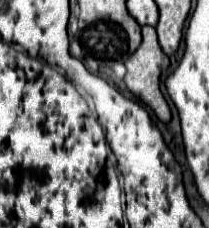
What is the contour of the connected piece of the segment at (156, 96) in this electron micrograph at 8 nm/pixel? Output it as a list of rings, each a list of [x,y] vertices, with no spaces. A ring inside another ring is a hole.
[[[142,27],[142,43],[136,53],[126,61],[126,87],[142,99],[160,121],[172,119],[170,107],[160,89],[162,67],[170,67],[170,59],[162,53],[154,27]]]

